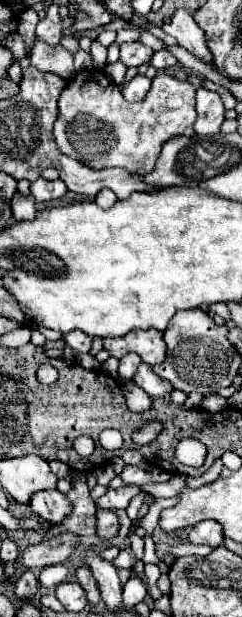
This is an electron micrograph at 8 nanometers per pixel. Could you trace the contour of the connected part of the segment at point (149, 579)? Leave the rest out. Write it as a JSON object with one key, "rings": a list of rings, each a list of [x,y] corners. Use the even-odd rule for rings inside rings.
{"rings":[[[146,563],[144,565],[144,572],[148,593],[155,601],[157,598],[160,598],[163,595],[163,593],[157,587],[157,580],[161,575],[159,567],[153,563]]]}

